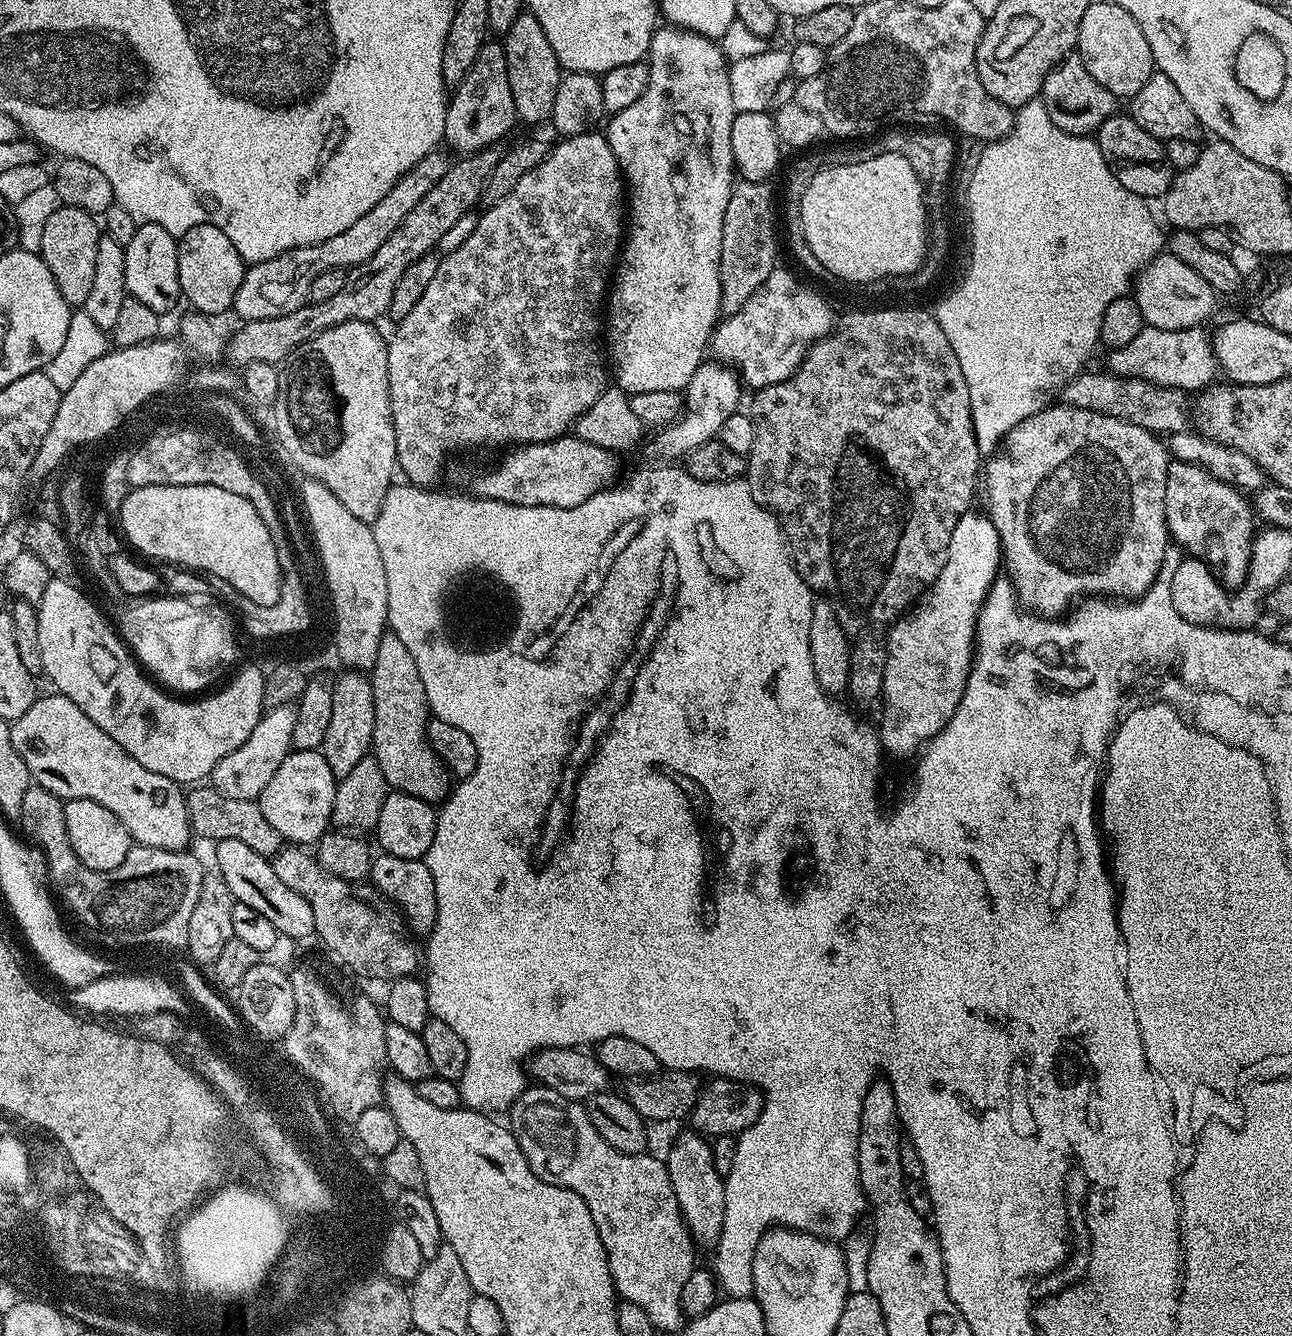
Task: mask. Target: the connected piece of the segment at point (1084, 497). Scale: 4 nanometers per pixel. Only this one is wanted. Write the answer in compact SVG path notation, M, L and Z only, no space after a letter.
M1056 402L1038 414L1018 422L1018 426L1014 426L1004 437L1002 450L987 457L982 468L982 496L984 492L988 499L986 515L992 519L998 530L1007 579L1012 581L1012 586L1016 589L1017 601L1027 611L1044 618L1056 618L1067 613L1077 598L1139 598L1150 590L1150 586L1159 577L1165 554L1170 551L1166 522L1166 474L1170 455L1168 456L1163 443L1165 441L1157 433L1142 430L1142 426L1134 426L1134 422L1122 422L1122 418L1110 418L1110 414L1100 414L1094 410Z

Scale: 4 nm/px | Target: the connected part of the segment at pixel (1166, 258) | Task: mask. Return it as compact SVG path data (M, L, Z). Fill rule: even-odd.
M1170 254L1155 256L1146 267L1141 268L1134 281L1134 299L1138 302L1138 310L1142 310L1142 318L1149 328L1158 330L1186 330L1199 328L1204 319L1216 308L1218 294L1182 258L1174 258Z

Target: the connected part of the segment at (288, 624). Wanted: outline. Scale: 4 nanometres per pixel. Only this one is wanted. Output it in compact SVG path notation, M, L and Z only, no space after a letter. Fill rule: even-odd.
M276 500L268 504L268 520L264 522L270 533L270 538L274 541L274 548L278 554L278 566L281 574L278 600L272 603L269 608L260 608L260 606L256 606L256 604L252 604L252 602L242 600L242 594L240 592L233 590L224 579L218 578L217 576L209 577L211 591L215 593L217 593L217 591L220 592L219 595L221 595L224 600L234 598L234 600L240 604L240 608L244 610L248 628L250 628L252 632L256 632L256 634L276 634L276 632L288 632L288 630L304 628L306 622L308 622L308 614L306 614L306 605L302 597L308 593L308 590L307 587L304 586L302 578L296 568L296 558L290 544L288 532L280 516L280 508Z

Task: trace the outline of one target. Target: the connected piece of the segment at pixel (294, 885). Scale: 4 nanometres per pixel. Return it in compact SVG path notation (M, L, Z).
M300 846L281 847L271 857L271 862L278 879L310 902L310 910L314 910L315 935L320 936L334 955L340 956L350 971L372 980L391 982L399 976L413 975L419 964L421 967L421 949L419 952L415 942L404 937L405 929L397 909L371 883L332 876L320 866L311 851Z

